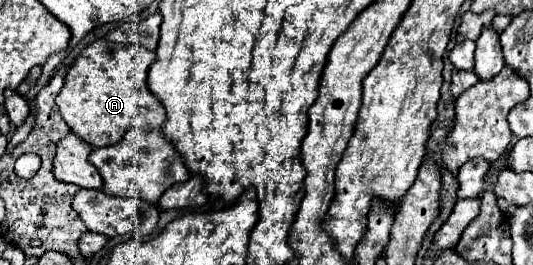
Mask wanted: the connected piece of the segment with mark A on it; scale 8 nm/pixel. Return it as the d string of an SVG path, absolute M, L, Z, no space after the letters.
M107 39L93 41L69 67L65 85L55 99L63 121L93 147L119 143L129 127L139 127L143 131L161 129L165 123L165 109L145 83L147 69L153 61L155 53L145 47L117 45Z

